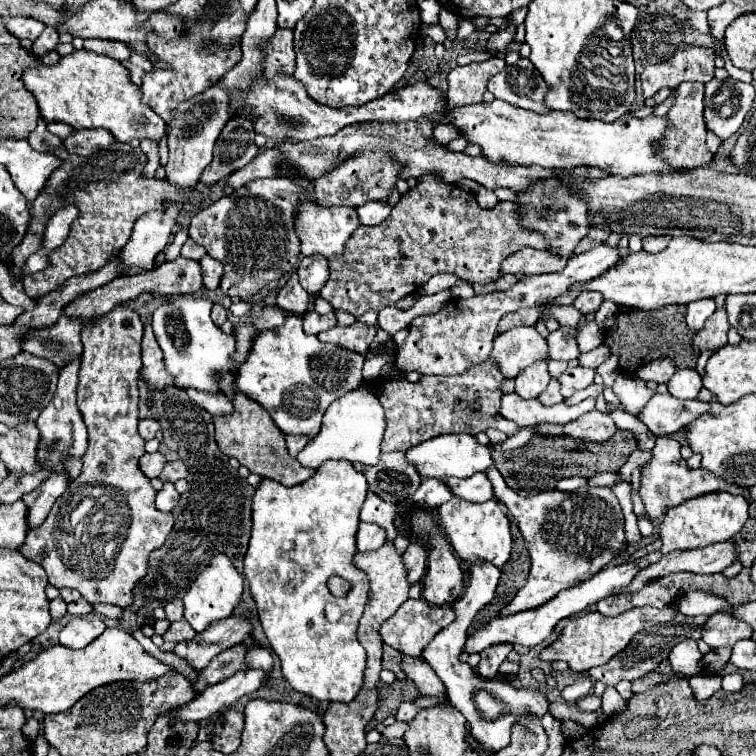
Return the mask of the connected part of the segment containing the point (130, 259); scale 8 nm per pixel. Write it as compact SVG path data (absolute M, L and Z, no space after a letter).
M168 204L168 208L148 212L140 220L136 220L130 242L120 252L124 270L154 266L154 258L168 244L180 210L182 204Z

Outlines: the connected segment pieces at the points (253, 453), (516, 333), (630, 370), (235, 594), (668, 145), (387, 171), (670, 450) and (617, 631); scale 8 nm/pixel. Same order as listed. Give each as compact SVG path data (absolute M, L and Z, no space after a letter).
M234 386L232 404L234 404L232 414L214 416L216 444L222 454L236 458L252 474L272 478L272 480L280 482L282 486L296 486L314 474L312 468L304 468L302 464L298 464L296 458L288 456L284 434L272 424L272 418L268 416L268 412L264 412L264 408L260 408L260 404L256 404L254 400L244 396L236 386Z
M520 326L498 334L490 352L490 360L496 364L504 378L516 378L528 364L546 358L548 344L534 326Z
M668 306L652 312L644 310L620 310L616 320L616 332L604 332L604 344L612 350L612 354L620 356L618 370L624 374L634 374L638 368L656 358L672 358L676 368L694 368L698 350L692 346L694 332L684 322L684 306Z
M214 556L214 560L208 566L208 570L204 570L194 580L192 588L182 598L182 602L184 602L184 620L188 620L188 624L196 632L202 632L212 622L230 616L232 610L234 610L234 606L240 602L240 598L242 598L242 576L232 566L232 562L228 560L228 556Z
M686 82L674 88L676 98L672 108L666 114L668 120L668 132L664 134L664 140L658 142L658 154L664 156L664 160L672 168L694 168L694 166L704 166L712 162L712 152L706 148L706 128L704 128L704 84L696 82Z
M368 150L358 156L352 156L340 162L338 168L334 168L332 172L314 182L316 200L322 206L354 206L354 208L358 208L368 200L388 200L390 190L396 186L400 174L398 166L400 164L390 160L390 156L386 156L384 150Z
M668 436L656 438L656 446L652 448L652 460L650 464L642 466L642 476L640 476L640 498L652 520L662 518L666 510L682 504L688 498L696 498L700 494L708 494L716 490L728 490L732 494L742 494L748 498L748 488L732 488L732 484L724 484L724 480L704 472L704 468L690 470L686 466L686 460L680 458L680 444L676 440Z
M644 606L644 608L632 608L628 612L622 612L614 618L604 618L600 612L586 612L582 616L570 618L568 624L564 626L560 638L556 642L552 642L546 650L540 652L542 660L554 662L554 660L564 660L568 662L568 666L572 668L572 672L588 672L594 666L602 666L608 660L612 660L618 652L622 652L628 642L636 636L636 632L656 626L656 624L664 624L664 622L672 622L676 616L676 612L672 608L652 608L652 606Z

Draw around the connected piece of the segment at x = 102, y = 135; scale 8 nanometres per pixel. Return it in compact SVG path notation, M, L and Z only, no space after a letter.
M96 128L96 130L74 130L62 144L68 154L78 154L78 156L88 156L98 152L100 148L108 148L112 144L112 134Z

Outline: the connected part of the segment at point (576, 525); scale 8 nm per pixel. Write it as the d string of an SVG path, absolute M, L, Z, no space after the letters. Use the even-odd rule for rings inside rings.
M488 468L486 476L492 482L494 498L506 504L506 508L516 518L516 522L520 522L520 532L526 540L532 558L532 568L526 586L518 590L518 594L506 608L502 608L500 616L534 610L550 602L558 592L590 580L596 572L600 572L610 560L620 556L620 552L624 550L626 546L624 516L620 504L612 500L614 496L612 488L582 486L574 492L550 490L524 498L506 486L504 478L496 468ZM614 504L618 506L616 514L614 514Z

